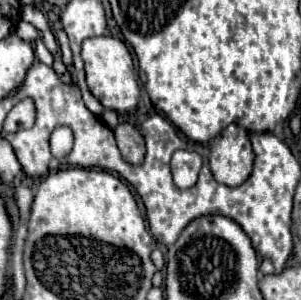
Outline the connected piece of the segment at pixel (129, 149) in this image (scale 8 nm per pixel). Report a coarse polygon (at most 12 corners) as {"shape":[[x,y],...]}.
{"shape":[[131,123],[113,129],[117,147],[127,163],[139,165],[145,141]]}

